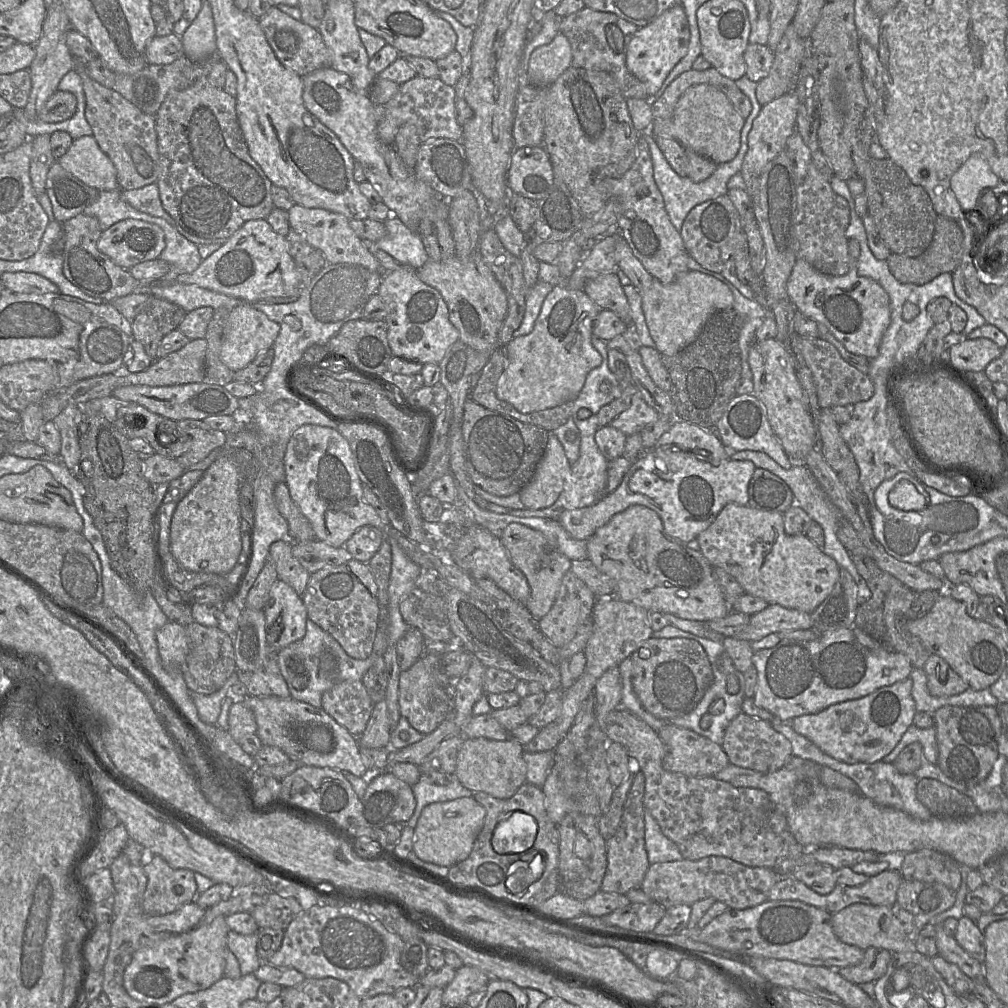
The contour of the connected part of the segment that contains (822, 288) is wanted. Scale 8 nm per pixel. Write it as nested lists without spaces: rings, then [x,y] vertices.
[[[857,239],[848,240],[848,251],[851,269],[840,277],[823,274],[807,261],[797,259],[786,290],[797,311],[825,325],[848,352],[872,360],[878,356],[882,337],[890,325],[890,299],[876,281],[858,275],[857,262],[861,248]]]

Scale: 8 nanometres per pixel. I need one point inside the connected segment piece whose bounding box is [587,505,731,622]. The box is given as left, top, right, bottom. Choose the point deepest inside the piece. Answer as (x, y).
(650, 569)

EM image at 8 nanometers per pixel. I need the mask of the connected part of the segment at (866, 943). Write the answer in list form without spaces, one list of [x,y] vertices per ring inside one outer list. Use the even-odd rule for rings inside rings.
[[[854,903],[832,914],[830,924],[835,935],[844,943],[857,946],[863,950],[869,947],[884,948],[890,952],[916,951],[912,936],[900,929],[895,916],[896,907]]]

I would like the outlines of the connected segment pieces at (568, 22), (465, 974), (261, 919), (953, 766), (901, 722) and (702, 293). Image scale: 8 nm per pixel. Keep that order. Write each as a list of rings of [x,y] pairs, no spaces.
[[[585,6],[580,11],[560,18],[559,31],[567,37],[572,49],[572,66],[608,72],[615,79],[626,99],[647,99],[645,84],[626,66],[629,43],[639,27],[610,12]]]
[[[463,965],[457,969],[453,981],[444,989],[443,1005],[465,1004],[471,994],[487,988],[490,981],[491,978],[481,969]]]
[[[270,893],[266,896],[265,903],[251,914],[259,928],[286,930],[291,921],[303,911],[295,897]]]
[[[947,705],[938,709],[933,715],[938,747],[936,765],[947,777],[958,783],[964,783],[968,788],[984,782],[1000,755],[998,752],[998,740],[1004,732],[1004,728],[997,708],[992,706],[962,707]]]
[[[909,677],[879,688],[856,700],[834,704],[817,714],[799,716],[791,721],[796,733],[806,737],[823,753],[847,764],[881,762],[900,742],[917,713]]]
[[[687,270],[680,274],[671,284],[664,285],[657,279],[646,290],[640,291],[642,310],[650,335],[655,342],[656,349],[661,355],[672,356],[691,345],[702,332],[708,319],[716,312],[732,308],[733,295],[729,288],[713,276]]]

